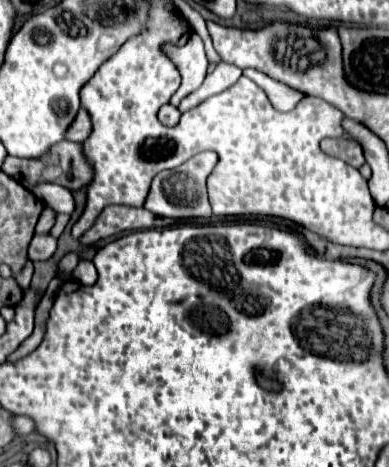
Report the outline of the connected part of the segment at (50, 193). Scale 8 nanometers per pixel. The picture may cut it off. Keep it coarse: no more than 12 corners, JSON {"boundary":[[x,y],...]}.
{"boundary":[[41,184],[31,190],[55,212],[73,214],[75,200],[59,184]]}

